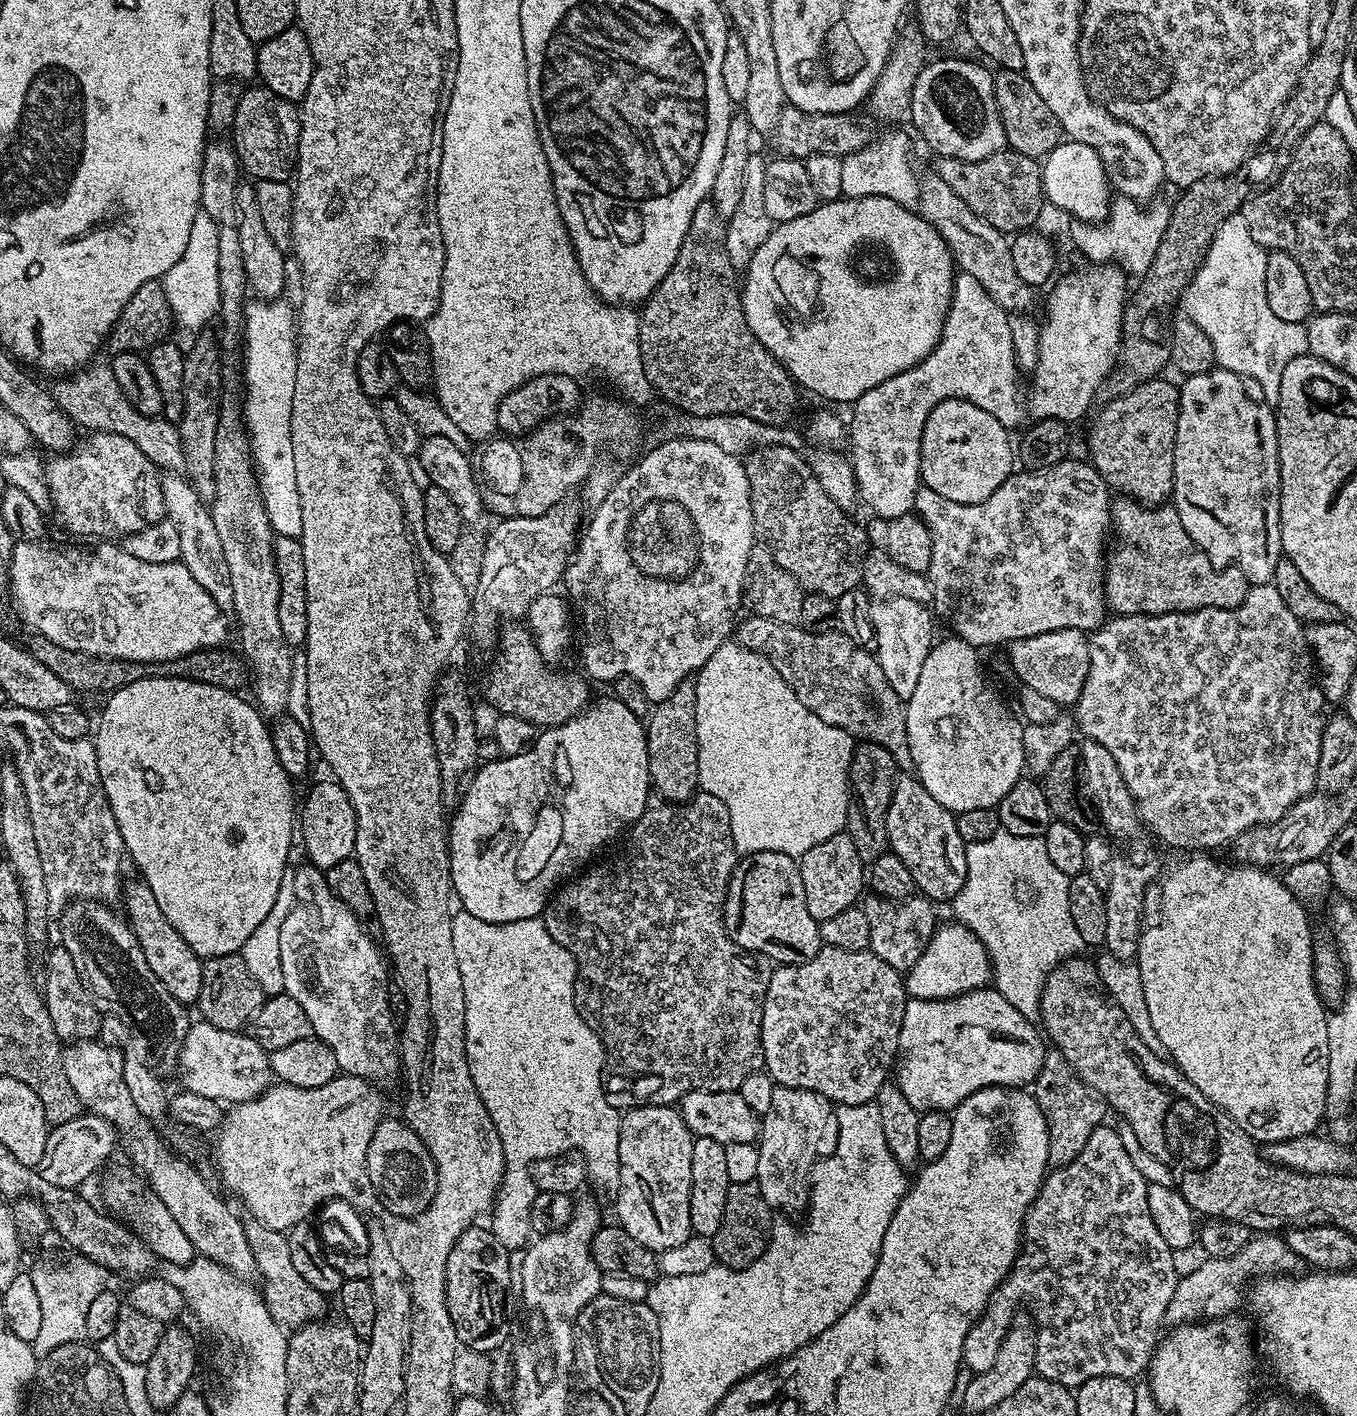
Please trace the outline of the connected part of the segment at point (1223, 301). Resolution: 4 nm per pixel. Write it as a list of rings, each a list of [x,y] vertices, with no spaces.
[[[1243,214],[1231,216],[1222,222],[1218,234],[1214,234],[1200,269],[1188,281],[1182,297],[1182,312],[1210,338],[1219,367],[1245,381],[1256,380],[1259,395],[1265,401],[1274,402],[1278,398],[1278,386],[1282,386],[1286,362],[1309,355],[1308,330],[1304,324],[1282,322],[1282,318],[1270,310],[1264,277],[1267,261],[1268,252],[1254,242]]]

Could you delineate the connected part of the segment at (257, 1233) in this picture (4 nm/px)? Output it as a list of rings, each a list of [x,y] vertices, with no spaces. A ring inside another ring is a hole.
[[[255,1222],[245,1223],[244,1230],[250,1242],[250,1250],[254,1250],[254,1262],[259,1279],[264,1279],[264,1305],[268,1307],[272,1317],[288,1330],[325,1319],[327,1312],[324,1311],[328,1308],[327,1302],[324,1301],[327,1300],[325,1293],[314,1290],[314,1286],[310,1286],[310,1282],[303,1280],[302,1274],[298,1274],[294,1262],[290,1262],[287,1235]]]

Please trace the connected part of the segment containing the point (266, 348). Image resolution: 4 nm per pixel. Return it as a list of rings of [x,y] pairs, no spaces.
[[[277,298],[267,302],[249,303],[244,309],[244,408],[242,404],[242,423],[246,429],[246,435],[250,441],[250,455],[254,461],[254,471],[260,485],[260,501],[268,512],[268,521],[272,523],[272,531],[276,536],[292,536],[292,516],[296,516],[296,504],[298,503],[298,478],[294,474],[294,442],[290,442],[290,410],[294,402],[294,374],[296,373],[296,342],[298,339],[298,312],[295,307],[287,304],[287,299]]]

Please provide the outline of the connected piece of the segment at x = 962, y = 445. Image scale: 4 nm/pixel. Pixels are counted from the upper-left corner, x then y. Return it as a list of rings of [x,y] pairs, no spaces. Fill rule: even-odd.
[[[943,400],[930,410],[926,418],[926,426],[920,443],[920,479],[923,487],[935,490],[936,493],[952,499],[954,502],[977,504],[988,500],[1002,482],[1014,471],[1014,444],[1008,441],[1009,429],[994,418],[994,414],[986,414],[982,406],[972,404],[968,400]]]

